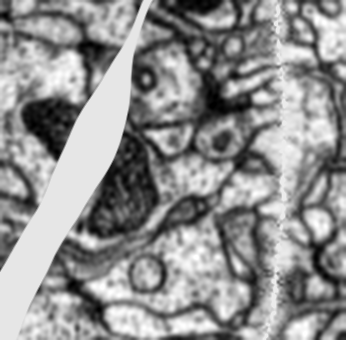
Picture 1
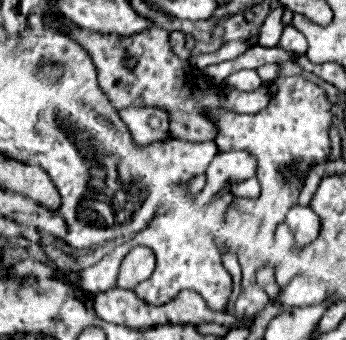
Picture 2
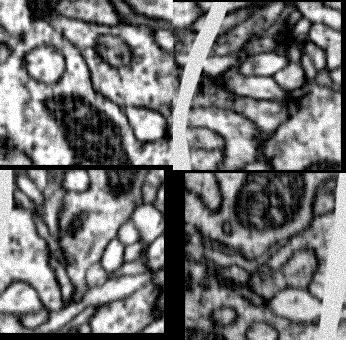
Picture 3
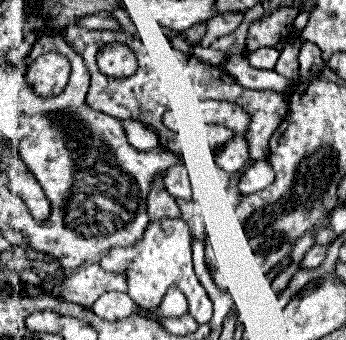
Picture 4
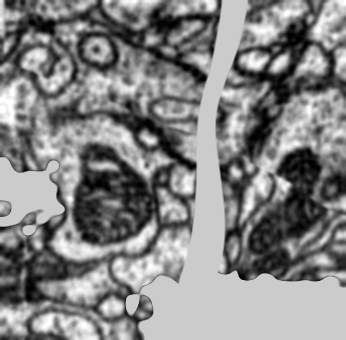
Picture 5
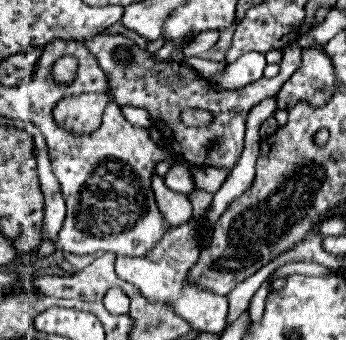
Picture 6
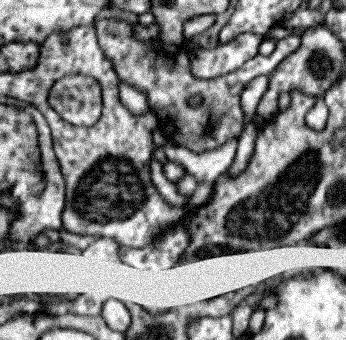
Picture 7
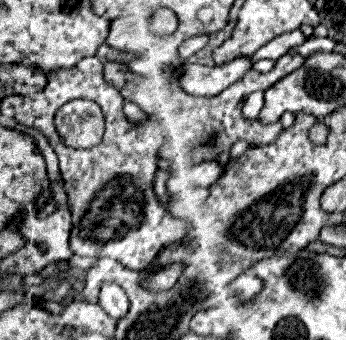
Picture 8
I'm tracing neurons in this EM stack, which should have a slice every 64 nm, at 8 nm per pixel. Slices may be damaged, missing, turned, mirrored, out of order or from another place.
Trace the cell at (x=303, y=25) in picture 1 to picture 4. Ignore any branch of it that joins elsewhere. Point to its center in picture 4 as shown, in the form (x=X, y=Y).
(x=311, y=62)

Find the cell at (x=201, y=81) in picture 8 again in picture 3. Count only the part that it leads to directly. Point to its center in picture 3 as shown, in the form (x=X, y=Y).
(x=267, y=64)

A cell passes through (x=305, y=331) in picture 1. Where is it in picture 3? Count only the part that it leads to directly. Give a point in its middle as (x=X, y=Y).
(x=114, y=322)

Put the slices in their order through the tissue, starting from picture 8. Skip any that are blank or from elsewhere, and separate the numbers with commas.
8, 7, 6, 5, 4, 3, 2, 1

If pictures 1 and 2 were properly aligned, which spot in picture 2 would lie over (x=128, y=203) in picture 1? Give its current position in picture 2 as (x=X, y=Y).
(x=117, y=190)

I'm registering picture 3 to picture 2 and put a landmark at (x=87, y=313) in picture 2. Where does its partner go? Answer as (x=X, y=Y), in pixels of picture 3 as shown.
(x=254, y=310)

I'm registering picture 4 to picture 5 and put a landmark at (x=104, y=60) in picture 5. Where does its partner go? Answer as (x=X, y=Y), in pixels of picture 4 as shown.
(x=122, y=70)

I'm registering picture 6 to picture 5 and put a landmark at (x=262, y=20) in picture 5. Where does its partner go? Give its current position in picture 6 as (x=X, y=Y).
(x=257, y=24)

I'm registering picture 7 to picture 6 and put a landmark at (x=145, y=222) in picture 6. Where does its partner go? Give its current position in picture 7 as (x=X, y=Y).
(x=144, y=210)

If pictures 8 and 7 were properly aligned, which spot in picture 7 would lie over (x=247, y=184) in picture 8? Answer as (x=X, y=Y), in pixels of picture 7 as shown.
(x=249, y=176)

